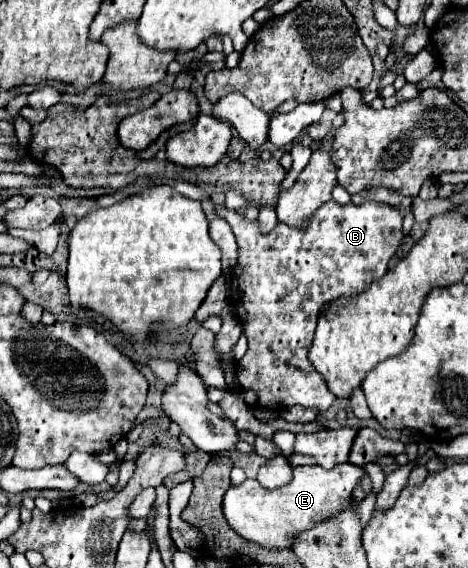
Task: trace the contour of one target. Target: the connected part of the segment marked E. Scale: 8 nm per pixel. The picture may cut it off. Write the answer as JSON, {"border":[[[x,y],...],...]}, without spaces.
{"border":[[[351,462],[337,464],[331,470],[321,466],[293,468],[293,480],[275,490],[265,490],[255,480],[245,480],[241,486],[231,486],[223,498],[223,514],[229,526],[245,540],[265,548],[291,548],[301,530],[313,528],[325,518],[335,518],[339,512],[351,508],[351,494],[361,484],[365,468]]]}

